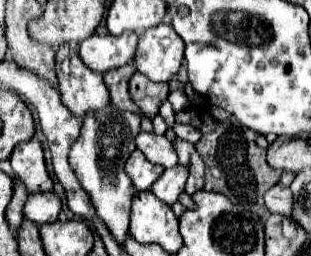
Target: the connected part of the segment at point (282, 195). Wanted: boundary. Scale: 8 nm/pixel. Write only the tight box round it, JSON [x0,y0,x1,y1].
[265,183,293,215]

